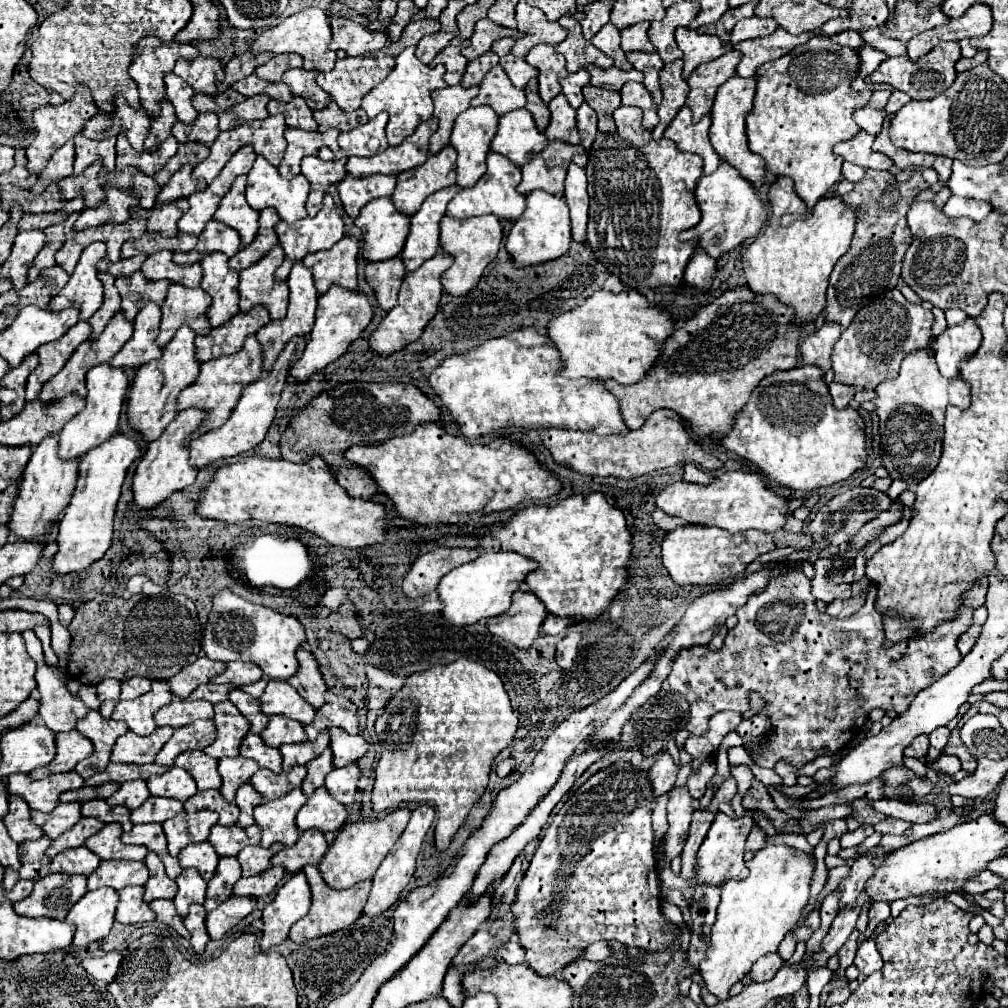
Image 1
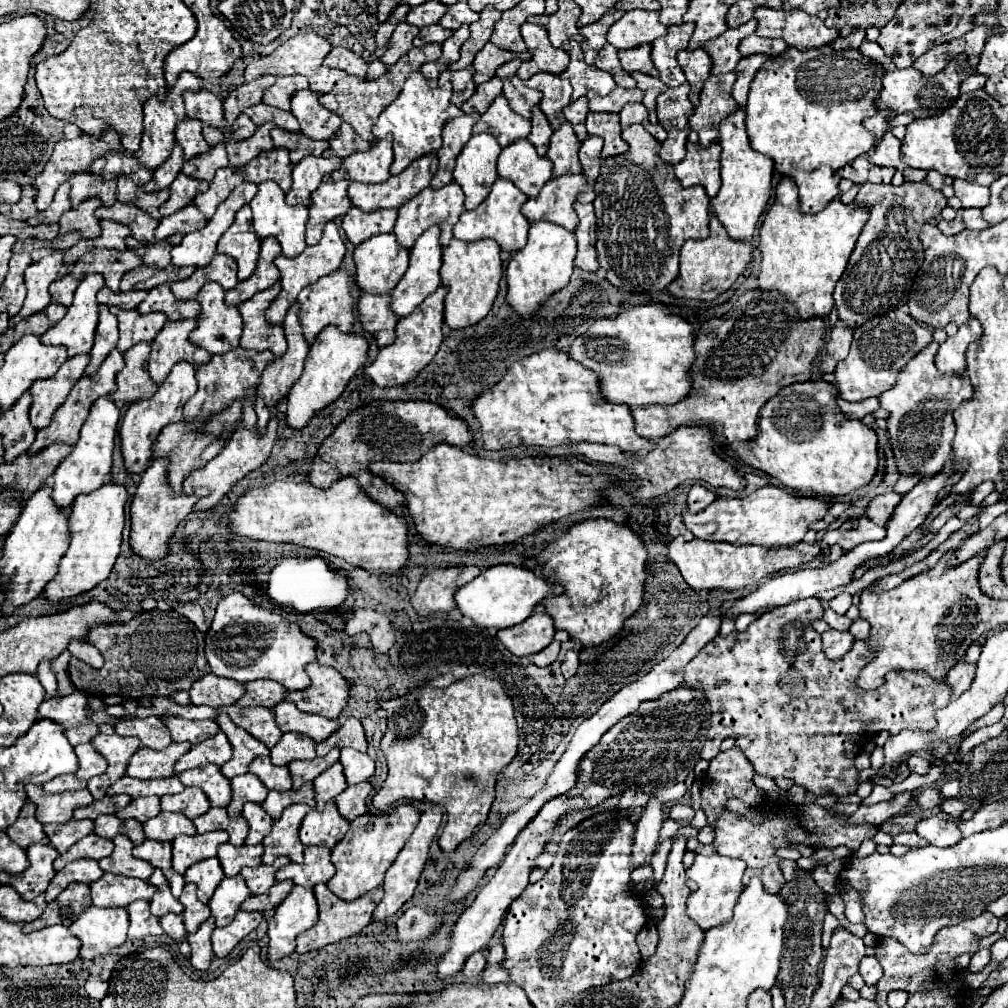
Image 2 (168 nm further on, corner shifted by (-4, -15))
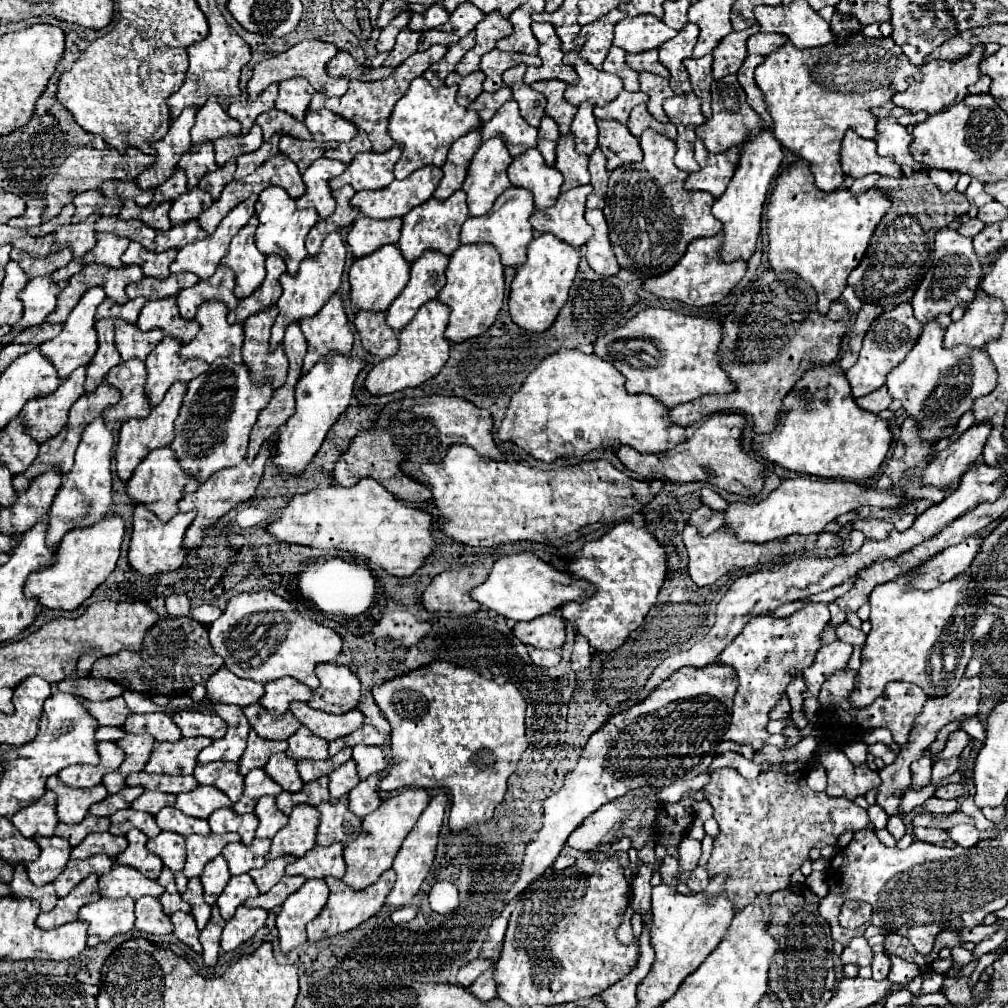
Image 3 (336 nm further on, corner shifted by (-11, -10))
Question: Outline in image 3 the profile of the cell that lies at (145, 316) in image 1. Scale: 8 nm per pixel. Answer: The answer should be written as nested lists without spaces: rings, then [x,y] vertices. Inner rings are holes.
[[[127,360],[115,366],[107,376],[107,384],[111,384],[121,392],[121,400],[115,408],[107,408],[103,412],[105,422],[115,424],[115,422],[127,422],[131,418],[147,418],[151,406],[143,390],[145,382],[147,382],[147,370],[141,360]]]

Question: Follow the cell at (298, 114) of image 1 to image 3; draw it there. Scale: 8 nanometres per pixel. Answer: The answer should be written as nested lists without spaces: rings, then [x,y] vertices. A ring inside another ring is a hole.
[[[281,136],[279,146],[281,146],[281,154],[285,154],[289,160],[293,160],[301,174],[311,166],[311,162],[321,158],[325,152],[323,144],[319,144],[315,140],[299,140],[293,136]]]

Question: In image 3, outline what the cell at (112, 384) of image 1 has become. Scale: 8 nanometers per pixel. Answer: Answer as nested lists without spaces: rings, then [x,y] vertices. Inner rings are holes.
[[[95,418],[85,428],[83,438],[75,452],[75,464],[73,464],[71,472],[63,476],[63,484],[61,484],[61,488],[53,500],[53,506],[49,510],[49,546],[59,546],[61,538],[69,530],[75,530],[77,526],[93,526],[93,522],[101,522],[101,518],[105,518],[105,514],[109,514],[109,510],[111,510],[111,448],[113,448],[113,444],[115,444],[113,434],[107,428],[107,424],[103,422],[103,418]]]

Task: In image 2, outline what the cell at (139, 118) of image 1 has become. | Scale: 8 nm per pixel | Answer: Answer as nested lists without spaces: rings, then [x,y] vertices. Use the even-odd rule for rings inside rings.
[[[110,151],[110,155],[104,155],[102,159],[96,159],[92,163],[92,173],[102,175],[106,179],[118,177],[120,173],[132,177],[136,185],[144,185],[152,179],[152,171],[142,167],[138,159],[126,151]]]

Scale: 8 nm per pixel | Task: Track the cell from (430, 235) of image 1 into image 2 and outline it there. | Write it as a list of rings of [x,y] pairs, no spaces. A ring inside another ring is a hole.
[[[432,225],[430,229],[426,229],[420,239],[414,243],[414,247],[410,249],[410,267],[404,273],[404,277],[400,279],[400,283],[392,289],[392,311],[398,317],[406,317],[410,315],[410,311],[414,311],[418,307],[418,303],[424,301],[426,295],[434,293],[436,287],[440,285],[440,265],[442,265],[442,245],[440,245],[440,227]]]

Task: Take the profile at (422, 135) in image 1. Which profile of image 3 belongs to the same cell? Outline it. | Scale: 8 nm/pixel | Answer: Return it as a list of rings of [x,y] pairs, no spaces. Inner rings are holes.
[[[425,166],[421,170],[415,170],[409,178],[405,180],[393,180],[387,188],[381,188],[381,190],[363,190],[363,192],[357,192],[353,198],[351,198],[351,206],[359,208],[363,212],[363,216],[367,218],[375,218],[375,220],[389,220],[389,218],[403,218],[409,210],[413,210],[415,206],[423,204],[425,200],[429,200],[435,192],[435,188],[439,186],[443,178],[443,172],[441,168],[437,166]]]

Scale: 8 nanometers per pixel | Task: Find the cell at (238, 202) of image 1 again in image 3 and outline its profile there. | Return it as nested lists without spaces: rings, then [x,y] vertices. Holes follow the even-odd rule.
[[[253,216],[249,224],[237,232],[237,236],[231,240],[227,258],[221,260],[221,266],[231,268],[237,276],[235,296],[239,300],[257,290],[257,286],[265,280],[265,256],[257,250],[253,240],[257,222],[257,216]]]

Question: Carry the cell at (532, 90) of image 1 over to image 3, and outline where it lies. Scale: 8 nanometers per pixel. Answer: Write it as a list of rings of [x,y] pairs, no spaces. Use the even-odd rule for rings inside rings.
[[[547,116],[541,118],[541,128],[539,128],[539,144],[537,150],[543,154],[547,166],[555,164],[555,146],[559,140],[559,128],[553,120],[549,120]]]

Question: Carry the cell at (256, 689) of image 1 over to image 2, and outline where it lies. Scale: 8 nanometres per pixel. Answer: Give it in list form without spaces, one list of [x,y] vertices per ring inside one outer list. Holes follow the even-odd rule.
[[[320,663],[306,665],[312,685],[302,691],[288,691],[286,701],[296,703],[304,713],[316,713],[328,719],[338,719],[348,701],[348,681],[332,667]]]

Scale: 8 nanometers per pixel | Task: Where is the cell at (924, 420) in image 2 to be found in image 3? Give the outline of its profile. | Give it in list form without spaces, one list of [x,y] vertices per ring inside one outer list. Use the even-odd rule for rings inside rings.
[[[937,320],[923,324],[913,350],[887,376],[889,394],[903,402],[909,416],[917,418],[927,440],[939,436],[949,422],[957,422],[963,412],[973,406],[975,398],[989,394],[997,384],[997,372],[983,348],[971,350],[969,346],[955,346],[953,350],[947,350],[943,348],[943,334],[945,330]]]

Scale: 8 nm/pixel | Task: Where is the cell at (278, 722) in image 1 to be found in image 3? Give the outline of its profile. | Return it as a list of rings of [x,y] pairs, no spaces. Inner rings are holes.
[[[301,726],[287,742],[289,742],[289,748],[285,754],[295,760],[325,760],[329,756],[327,754],[329,742],[315,736],[305,726]]]

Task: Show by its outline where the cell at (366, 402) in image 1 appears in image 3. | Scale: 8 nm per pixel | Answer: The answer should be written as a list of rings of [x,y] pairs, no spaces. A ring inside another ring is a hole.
[[[449,396],[397,400],[383,408],[379,420],[371,430],[365,430],[351,440],[347,454],[335,464],[335,482],[341,486],[355,486],[361,478],[373,478],[393,496],[405,502],[427,502],[431,500],[431,490],[401,474],[399,464],[405,460],[443,460],[445,450],[453,444],[467,444],[475,448],[481,456],[487,456],[491,460],[505,460],[505,454],[497,448],[493,440],[493,416],[487,410],[481,410],[461,398]]]

